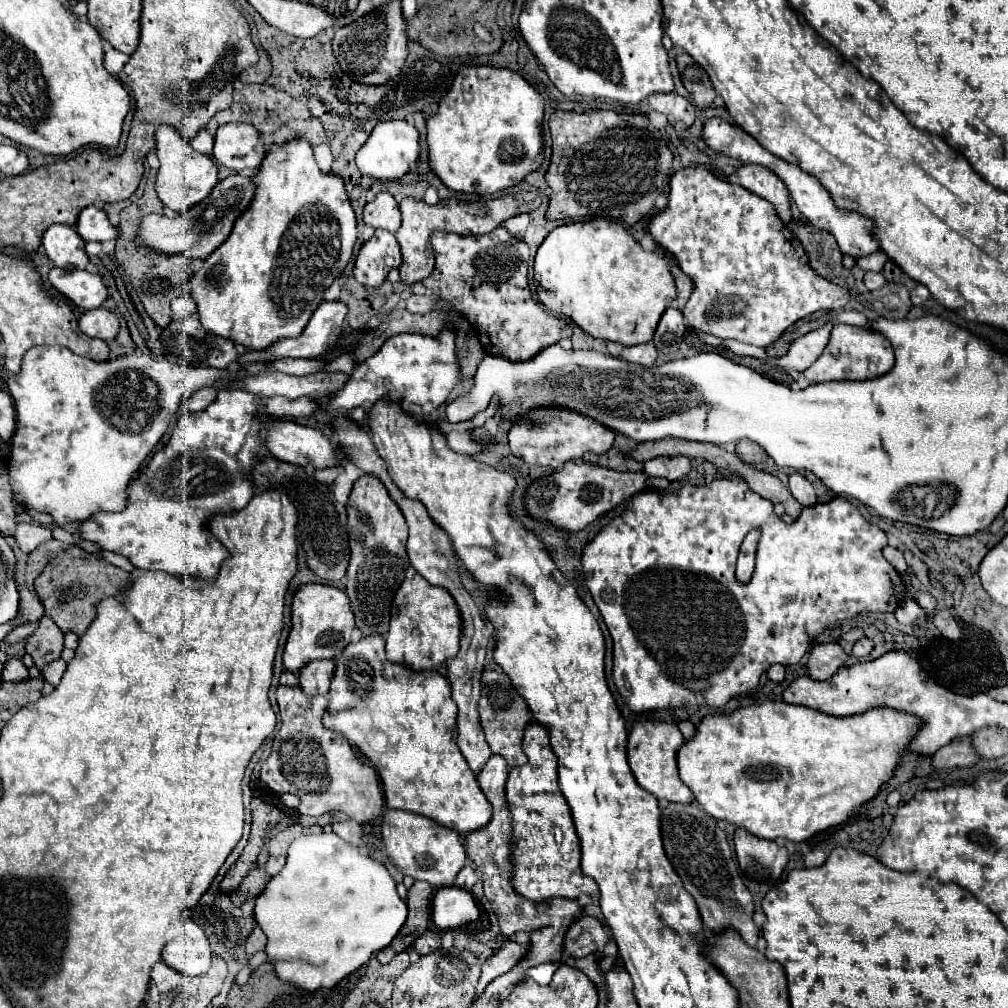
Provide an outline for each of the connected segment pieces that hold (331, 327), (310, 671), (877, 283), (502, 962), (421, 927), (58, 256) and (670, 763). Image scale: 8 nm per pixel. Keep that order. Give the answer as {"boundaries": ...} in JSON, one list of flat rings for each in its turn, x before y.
{"boundaries":[[[322,302,318,306,318,310,312,314,310,326,306,326,306,330,298,338,288,338,288,340,276,342,270,350,264,350,264,352,252,350,246,356,242,356,238,364,244,366,244,364,250,364,250,362,270,362,270,360,276,360,276,358,318,358,328,350,330,344,334,344,338,340,346,314,348,314,348,306,344,302]],[[314,660,302,668,300,686,304,694,328,694,330,682,334,676,336,662,334,660]],[[864,272,864,284,868,290,878,290,886,284,886,278,880,272]],[[506,940,502,944,502,948,484,962,482,966,482,978,480,978,480,984,478,984,478,994,498,976,506,974,508,970,512,970,530,950,530,944,518,944,518,942,510,942]],[[414,882,414,886,408,890,408,920,404,922,398,936,390,942,390,946,376,954,380,964,388,964,396,954,404,952,420,934,426,932,430,920,430,896,432,886,428,882]],[[54,224,44,234,44,250,48,258,58,266,66,270,74,268,86,268,88,256,84,252,84,240,74,230,74,226,66,224]],[[636,720,630,734,628,734,628,764,632,768,632,774,636,782,654,794,656,798,666,798,668,802,680,802,686,804,694,800,690,794,690,788,678,778,676,768,676,752,684,744,684,738,674,722,660,722,660,720]]]}

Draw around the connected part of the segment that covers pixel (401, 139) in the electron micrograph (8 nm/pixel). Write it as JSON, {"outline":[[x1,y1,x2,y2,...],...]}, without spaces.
{"outline":[[388,120,388,122,376,124,368,142,356,154,356,166,360,168,362,174,368,174,380,180,398,180,412,170,412,164,416,164,418,158,420,158,418,130,406,120]]}

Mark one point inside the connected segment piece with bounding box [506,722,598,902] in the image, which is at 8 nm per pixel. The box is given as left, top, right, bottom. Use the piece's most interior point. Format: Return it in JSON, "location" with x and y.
{"location":[545,858]}

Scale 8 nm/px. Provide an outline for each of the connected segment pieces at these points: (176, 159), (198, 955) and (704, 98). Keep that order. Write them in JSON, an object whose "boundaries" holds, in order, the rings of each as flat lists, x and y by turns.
{"boundaries":[[[162,124,156,130,156,154,160,160,160,168,156,174,156,194,160,202,170,208,176,214,186,214,192,206,200,204,218,184,218,166,212,158,206,154,198,154,192,150,192,146,180,136,178,130,172,130,170,126]],[[188,922,186,930,170,940,162,950,162,962,180,974,200,976,210,968,210,942,202,928,194,922]],[[680,52,676,56,676,62,678,62,678,70,684,82,684,88,690,92,690,98,696,104,696,108,708,108,712,100,716,98,716,90,706,70,698,62,694,62,694,58,686,52]]]}

